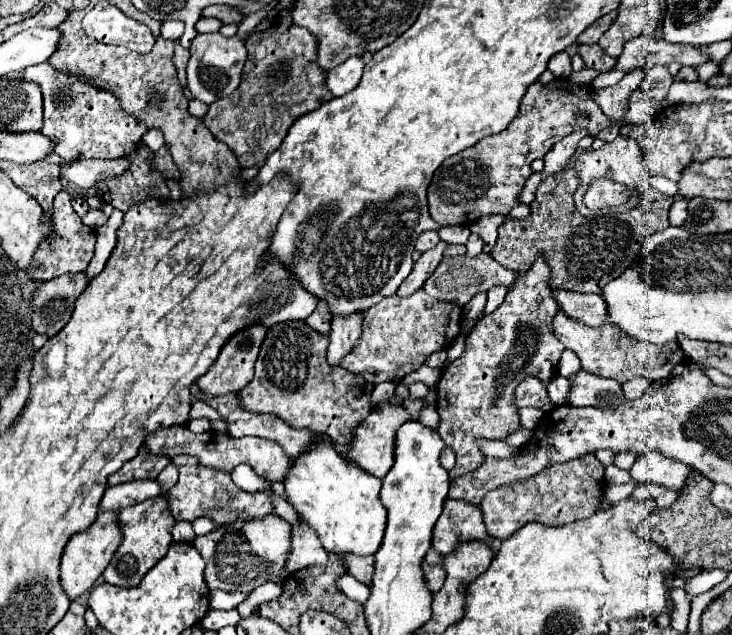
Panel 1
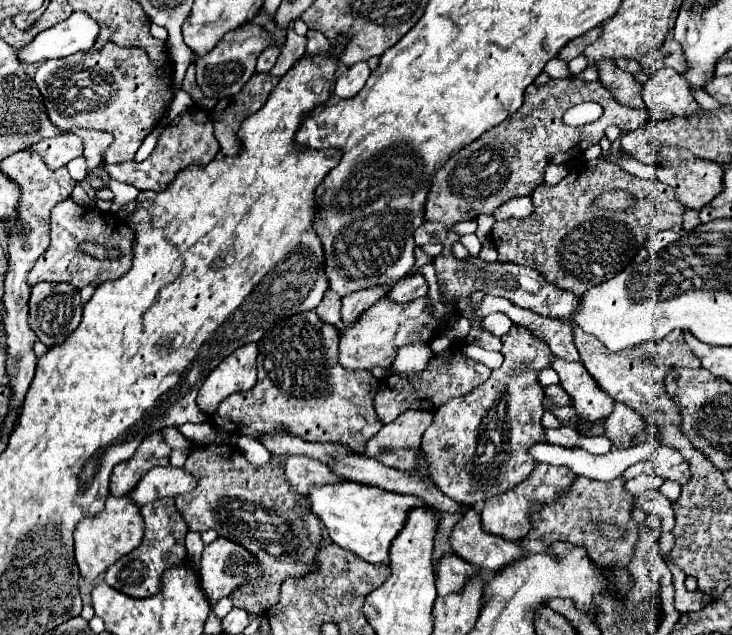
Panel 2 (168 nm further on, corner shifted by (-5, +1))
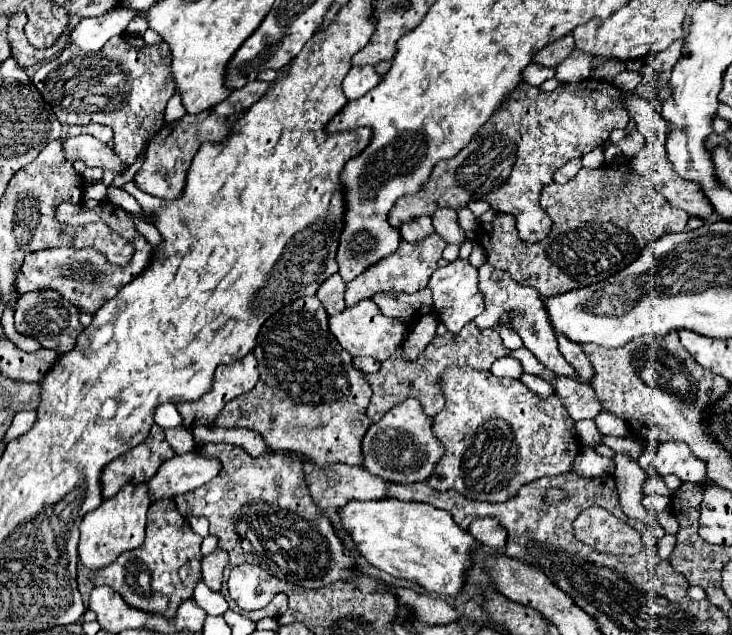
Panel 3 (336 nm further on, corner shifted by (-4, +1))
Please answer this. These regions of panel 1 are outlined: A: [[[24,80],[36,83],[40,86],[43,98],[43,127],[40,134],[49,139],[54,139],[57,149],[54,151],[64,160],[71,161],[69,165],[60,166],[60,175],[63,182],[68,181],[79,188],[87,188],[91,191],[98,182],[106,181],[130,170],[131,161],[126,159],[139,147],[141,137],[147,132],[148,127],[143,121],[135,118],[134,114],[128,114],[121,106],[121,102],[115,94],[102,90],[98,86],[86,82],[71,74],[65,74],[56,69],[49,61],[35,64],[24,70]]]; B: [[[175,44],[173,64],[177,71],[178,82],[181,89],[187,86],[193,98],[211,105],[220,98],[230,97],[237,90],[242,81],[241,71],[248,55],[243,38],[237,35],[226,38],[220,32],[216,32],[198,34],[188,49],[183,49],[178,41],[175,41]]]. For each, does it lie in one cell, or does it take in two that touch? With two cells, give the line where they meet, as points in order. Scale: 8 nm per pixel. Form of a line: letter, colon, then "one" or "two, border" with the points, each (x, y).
A: two, border (125, 158), (81, 158), (71, 161)
B: two, border (188, 48), (189, 57), (185, 66), (186, 85)

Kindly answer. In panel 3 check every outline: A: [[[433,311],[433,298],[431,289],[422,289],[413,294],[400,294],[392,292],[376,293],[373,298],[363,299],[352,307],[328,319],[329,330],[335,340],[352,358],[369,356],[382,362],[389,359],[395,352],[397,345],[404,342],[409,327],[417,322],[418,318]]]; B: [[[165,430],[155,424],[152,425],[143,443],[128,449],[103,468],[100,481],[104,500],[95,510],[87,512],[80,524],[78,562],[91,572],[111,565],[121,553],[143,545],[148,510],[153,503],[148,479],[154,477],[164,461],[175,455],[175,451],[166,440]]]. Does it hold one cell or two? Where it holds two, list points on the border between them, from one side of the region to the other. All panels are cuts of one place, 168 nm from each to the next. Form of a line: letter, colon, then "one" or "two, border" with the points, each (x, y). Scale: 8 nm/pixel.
A: two, border (371, 298), (370, 300), (385, 316), (401, 320), (408, 327)
B: two, border (147, 482), (129, 482), (115, 494), (104, 500)

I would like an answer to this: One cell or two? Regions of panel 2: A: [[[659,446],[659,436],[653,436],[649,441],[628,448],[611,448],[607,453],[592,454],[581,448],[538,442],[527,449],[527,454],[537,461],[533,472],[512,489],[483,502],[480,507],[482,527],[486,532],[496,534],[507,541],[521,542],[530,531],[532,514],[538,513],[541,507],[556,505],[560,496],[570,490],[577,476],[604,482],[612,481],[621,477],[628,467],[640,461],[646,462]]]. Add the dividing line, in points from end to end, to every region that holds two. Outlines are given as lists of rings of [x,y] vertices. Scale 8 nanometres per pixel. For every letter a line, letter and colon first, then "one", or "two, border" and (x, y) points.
A: two, border (537, 463), (545, 462), (563, 465), (569, 468), (576, 476)

